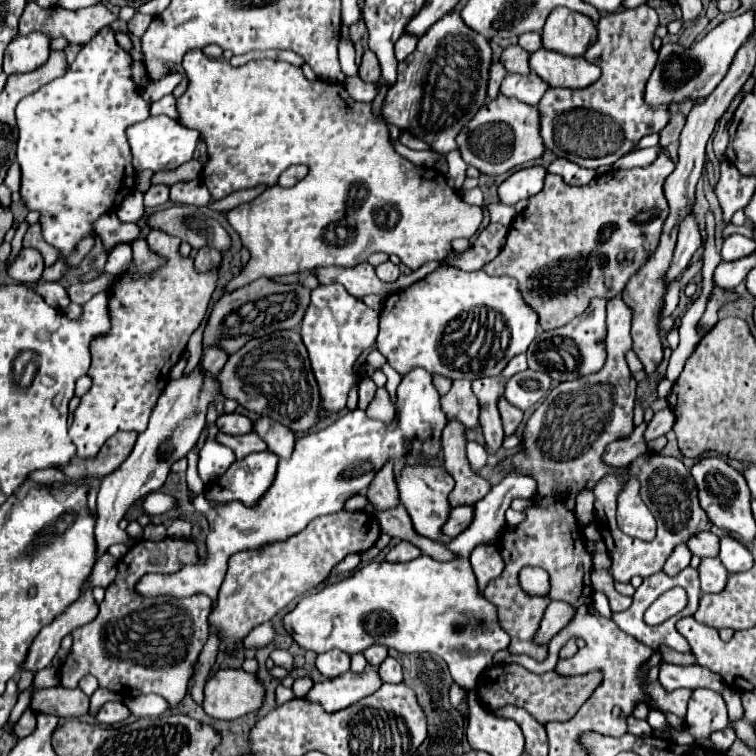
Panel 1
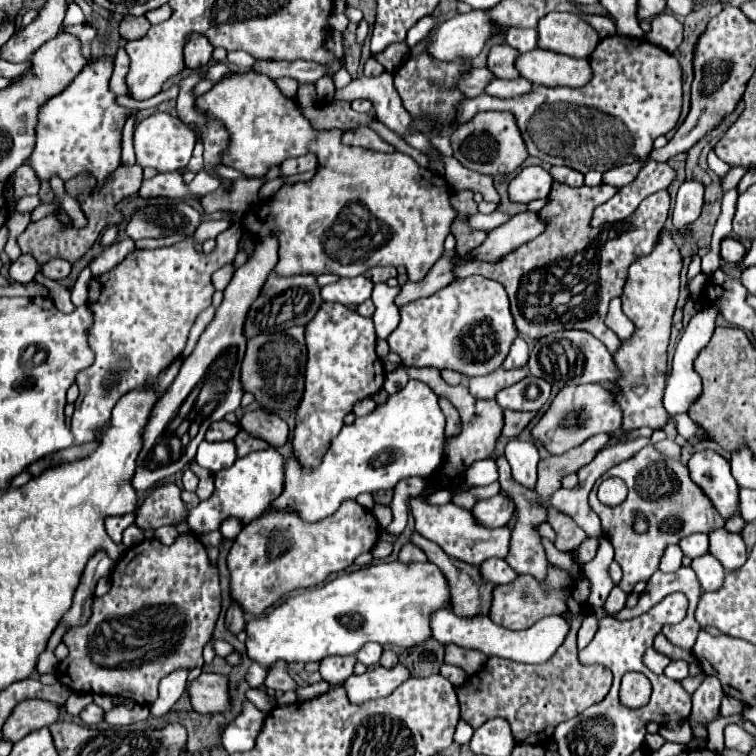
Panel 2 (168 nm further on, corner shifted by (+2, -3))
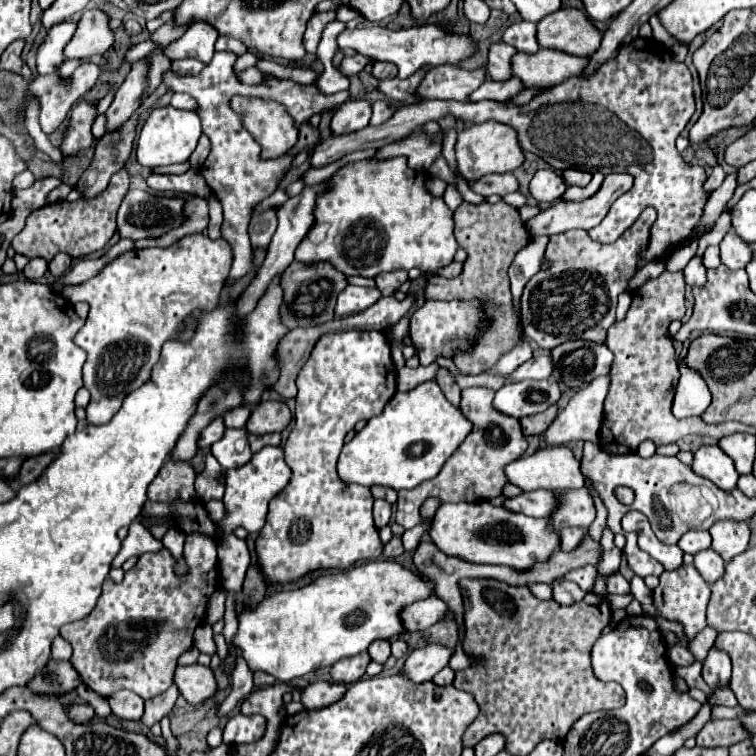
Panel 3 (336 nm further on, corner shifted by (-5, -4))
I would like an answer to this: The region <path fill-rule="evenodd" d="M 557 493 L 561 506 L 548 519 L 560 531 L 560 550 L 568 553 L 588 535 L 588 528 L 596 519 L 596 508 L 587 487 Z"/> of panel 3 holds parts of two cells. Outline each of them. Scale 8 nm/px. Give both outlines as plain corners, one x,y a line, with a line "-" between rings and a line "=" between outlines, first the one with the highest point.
584,487
574,491
558,491
561,506
554,515
548,517
558,531
561,528
580,526
588,529
596,519
594,500
589,495
588,488
=
572,526
561,528
560,536
560,550
568,553
578,547
583,542
583,539
588,535
588,529
580,526

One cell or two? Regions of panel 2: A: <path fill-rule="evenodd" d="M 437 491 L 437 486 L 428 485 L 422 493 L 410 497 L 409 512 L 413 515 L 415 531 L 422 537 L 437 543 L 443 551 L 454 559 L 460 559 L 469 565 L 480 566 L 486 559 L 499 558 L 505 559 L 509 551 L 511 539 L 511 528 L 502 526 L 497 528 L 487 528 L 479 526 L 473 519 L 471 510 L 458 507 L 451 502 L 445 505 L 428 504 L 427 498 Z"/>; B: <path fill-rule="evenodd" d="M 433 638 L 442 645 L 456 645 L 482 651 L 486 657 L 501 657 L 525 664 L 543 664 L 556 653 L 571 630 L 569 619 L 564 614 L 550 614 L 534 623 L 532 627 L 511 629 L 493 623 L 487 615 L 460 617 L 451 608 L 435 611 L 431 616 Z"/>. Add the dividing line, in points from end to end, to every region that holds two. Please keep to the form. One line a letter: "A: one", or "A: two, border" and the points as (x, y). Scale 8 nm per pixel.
A: one
B: one

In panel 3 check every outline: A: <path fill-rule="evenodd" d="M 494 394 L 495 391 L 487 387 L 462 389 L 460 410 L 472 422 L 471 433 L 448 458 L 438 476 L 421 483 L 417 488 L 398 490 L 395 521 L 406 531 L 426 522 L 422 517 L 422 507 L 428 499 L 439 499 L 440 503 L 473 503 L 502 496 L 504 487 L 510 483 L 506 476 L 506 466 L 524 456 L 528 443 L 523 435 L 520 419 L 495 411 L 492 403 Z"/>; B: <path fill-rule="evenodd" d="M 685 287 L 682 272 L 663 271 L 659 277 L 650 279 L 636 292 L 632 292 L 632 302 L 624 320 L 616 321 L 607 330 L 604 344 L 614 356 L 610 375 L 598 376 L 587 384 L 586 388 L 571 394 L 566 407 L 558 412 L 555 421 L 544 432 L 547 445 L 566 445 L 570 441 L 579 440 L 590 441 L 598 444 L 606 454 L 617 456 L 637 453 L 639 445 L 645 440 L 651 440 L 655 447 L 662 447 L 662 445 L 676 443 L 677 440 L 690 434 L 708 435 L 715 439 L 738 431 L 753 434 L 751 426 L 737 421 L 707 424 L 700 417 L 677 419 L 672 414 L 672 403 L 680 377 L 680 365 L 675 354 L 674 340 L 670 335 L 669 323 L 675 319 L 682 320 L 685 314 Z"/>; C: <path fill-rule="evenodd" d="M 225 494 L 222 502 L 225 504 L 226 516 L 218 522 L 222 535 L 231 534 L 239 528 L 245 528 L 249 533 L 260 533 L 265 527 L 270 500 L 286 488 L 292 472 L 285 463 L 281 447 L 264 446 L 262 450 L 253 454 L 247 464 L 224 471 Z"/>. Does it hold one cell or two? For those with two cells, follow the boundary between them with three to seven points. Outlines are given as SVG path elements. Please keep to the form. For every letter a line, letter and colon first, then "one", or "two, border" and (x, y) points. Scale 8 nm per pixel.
A: one
B: two, border (610, 375), (608, 391), (603, 400), (598, 443)
C: one

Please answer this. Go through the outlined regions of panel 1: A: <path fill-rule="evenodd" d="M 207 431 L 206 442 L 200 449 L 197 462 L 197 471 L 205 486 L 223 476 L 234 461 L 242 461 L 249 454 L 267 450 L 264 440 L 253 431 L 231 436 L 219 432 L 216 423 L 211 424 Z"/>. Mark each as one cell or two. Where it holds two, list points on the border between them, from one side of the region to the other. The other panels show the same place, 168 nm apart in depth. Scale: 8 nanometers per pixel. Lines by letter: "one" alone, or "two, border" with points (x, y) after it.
A: two, border (219, 432), (216, 438), (232, 450), (237, 460)

